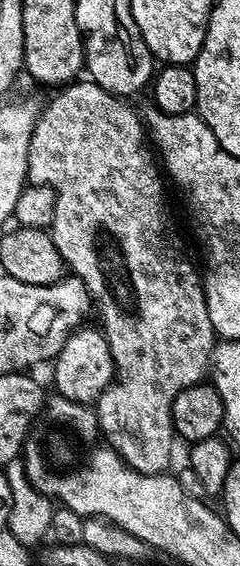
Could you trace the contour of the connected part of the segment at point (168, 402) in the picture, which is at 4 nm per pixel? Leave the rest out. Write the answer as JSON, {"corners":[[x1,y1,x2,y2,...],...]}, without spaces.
{"corners":[[74,81,62,86,56,92,57,95,49,104,40,108,37,124,31,133,29,142,29,173,27,176,30,184,43,183,53,190,53,222,47,230,53,238,53,244,57,252,63,257,66,268,76,278,81,280,84,287,89,290,89,298,95,308,95,315,101,318,99,330,105,336,107,345,111,349,111,357,115,368,115,378,109,384,108,389,103,392,95,404,95,410,99,416,99,427,102,432,109,431,110,439,107,439,108,446,112,447,129,466,135,468,144,475,159,475,170,470,169,458,173,455,173,402,175,397,185,387,190,387,202,382,210,370,210,359,213,349,218,342,216,333,213,332,211,317,207,317,207,301,205,300,205,284,202,272,189,260,185,247,181,244,181,235,173,224,173,211,165,200,165,183,162,168,147,142,147,128,142,116,137,115,128,107,124,98,104,91,102,87,92,81]]}

